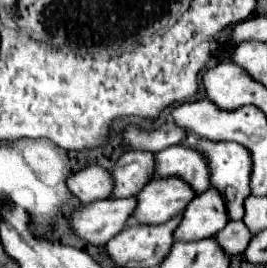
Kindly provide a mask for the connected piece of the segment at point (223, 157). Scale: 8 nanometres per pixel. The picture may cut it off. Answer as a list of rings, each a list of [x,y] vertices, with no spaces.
[[[193,135],[187,137],[185,145],[201,151],[207,161],[209,161],[209,169],[211,169],[211,185],[217,187],[225,199],[227,205],[227,213],[231,219],[243,219],[243,201],[249,197],[251,187],[249,187],[249,179],[251,179],[251,153],[249,149],[245,149],[239,143],[233,141],[197,141]]]

